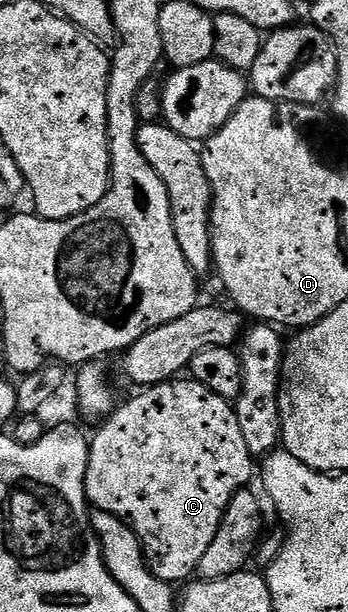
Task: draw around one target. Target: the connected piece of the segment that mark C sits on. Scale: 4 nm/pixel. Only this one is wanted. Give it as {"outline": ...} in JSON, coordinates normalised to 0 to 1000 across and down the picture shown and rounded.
{"outline":[[[503,616],[486,626],[454,626],[443,632],[425,632],[394,641],[388,652],[374,652],[362,660],[330,663],[325,675],[290,693],[293,698],[256,719],[259,745],[253,747],[253,766],[247,768],[247,812],[261,830],[305,833],[351,848],[391,871],[391,877],[408,887],[420,922],[437,938],[454,946],[491,956],[511,956],[520,946],[543,948],[546,938],[566,935],[586,915],[598,894],[609,891],[632,864],[647,833],[684,802],[716,797],[718,781],[736,776],[736,750],[721,743],[713,725],[701,722],[701,708],[690,708],[690,688],[684,673],[667,663],[664,654],[609,642],[609,636],[586,636],[586,629],[560,626],[543,616]]]}

